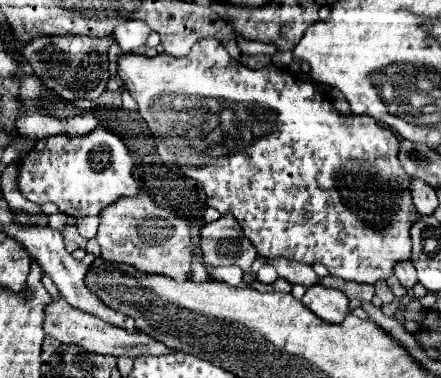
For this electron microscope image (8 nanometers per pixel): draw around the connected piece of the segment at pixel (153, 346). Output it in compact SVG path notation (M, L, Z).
M53 300L51 304L47 304L45 308L45 334L61 340L61 342L67 342L67 344L79 344L83 346L85 350L89 352L97 352L97 354L111 354L111 356L141 356L141 354L153 354L153 356L161 356L161 354L173 354L175 350L167 348L163 342L159 340L153 340L151 336L147 336L145 332L141 330L135 330L135 332L127 332L125 328L119 328L119 326L111 326L111 324L105 324L101 318L97 318L95 314L89 314L89 312L83 312L83 310L77 310L73 308L71 304L67 304L67 300Z

